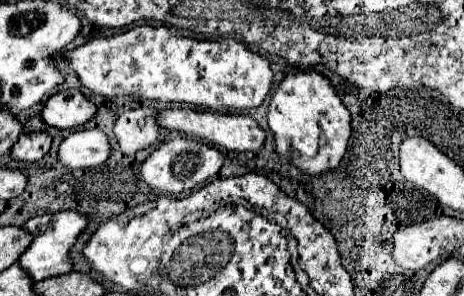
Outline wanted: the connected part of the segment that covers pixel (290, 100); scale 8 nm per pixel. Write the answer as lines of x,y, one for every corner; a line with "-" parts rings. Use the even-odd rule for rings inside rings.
317,72
287,76
281,86
275,90
269,106
269,128
275,138
275,152
289,160
293,166
303,170
307,176
321,176
333,168
337,168
347,152
349,136
351,136
351,114
343,106
341,98
331,88
329,80

